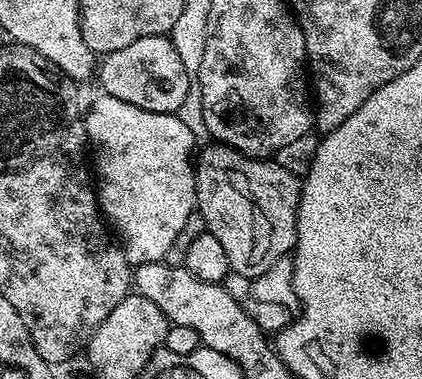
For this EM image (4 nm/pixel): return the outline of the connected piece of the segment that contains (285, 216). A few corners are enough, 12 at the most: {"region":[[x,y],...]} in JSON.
{"region":[[211,144],[196,210],[231,273],[296,249],[301,179]]}

